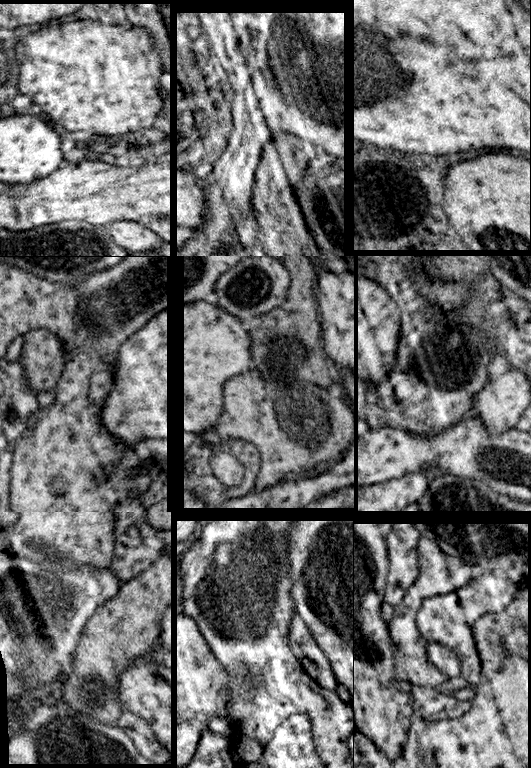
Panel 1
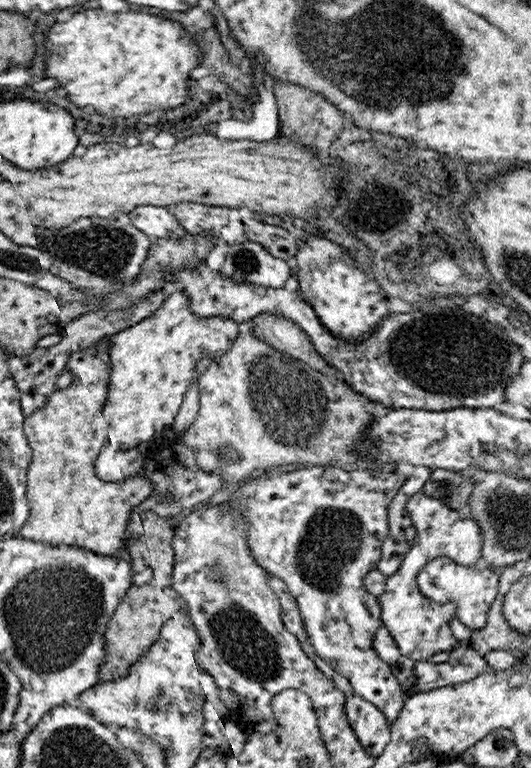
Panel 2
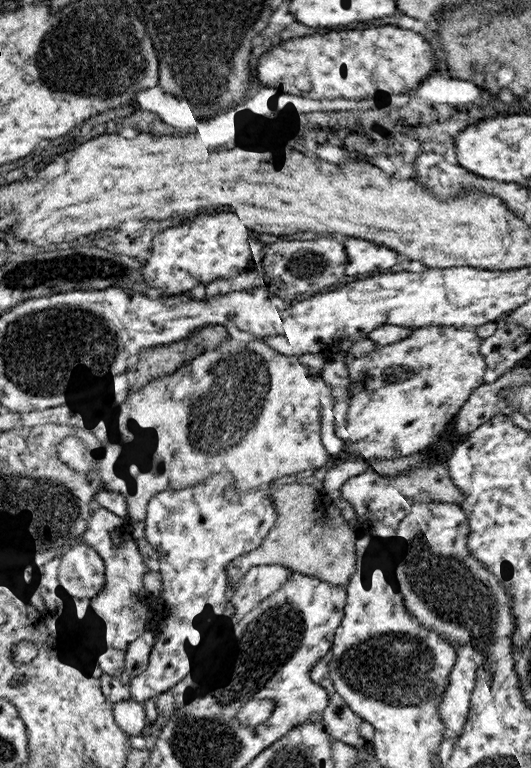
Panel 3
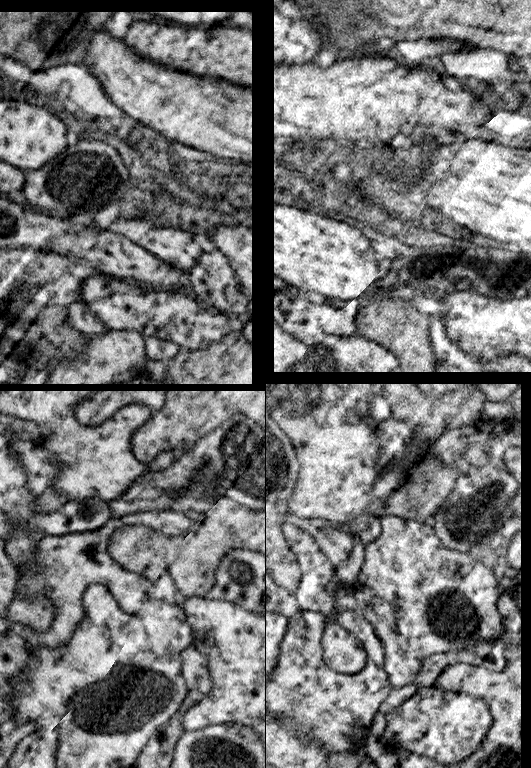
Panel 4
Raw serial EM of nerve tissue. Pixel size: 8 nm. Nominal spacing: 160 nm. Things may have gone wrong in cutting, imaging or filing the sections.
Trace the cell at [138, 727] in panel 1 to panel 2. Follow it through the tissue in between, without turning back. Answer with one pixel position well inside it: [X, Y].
[150, 754]

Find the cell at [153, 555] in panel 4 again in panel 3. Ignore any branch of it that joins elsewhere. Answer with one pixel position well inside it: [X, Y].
[308, 533]

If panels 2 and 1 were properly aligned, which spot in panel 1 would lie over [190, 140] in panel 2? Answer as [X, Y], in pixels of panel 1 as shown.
[185, 160]

